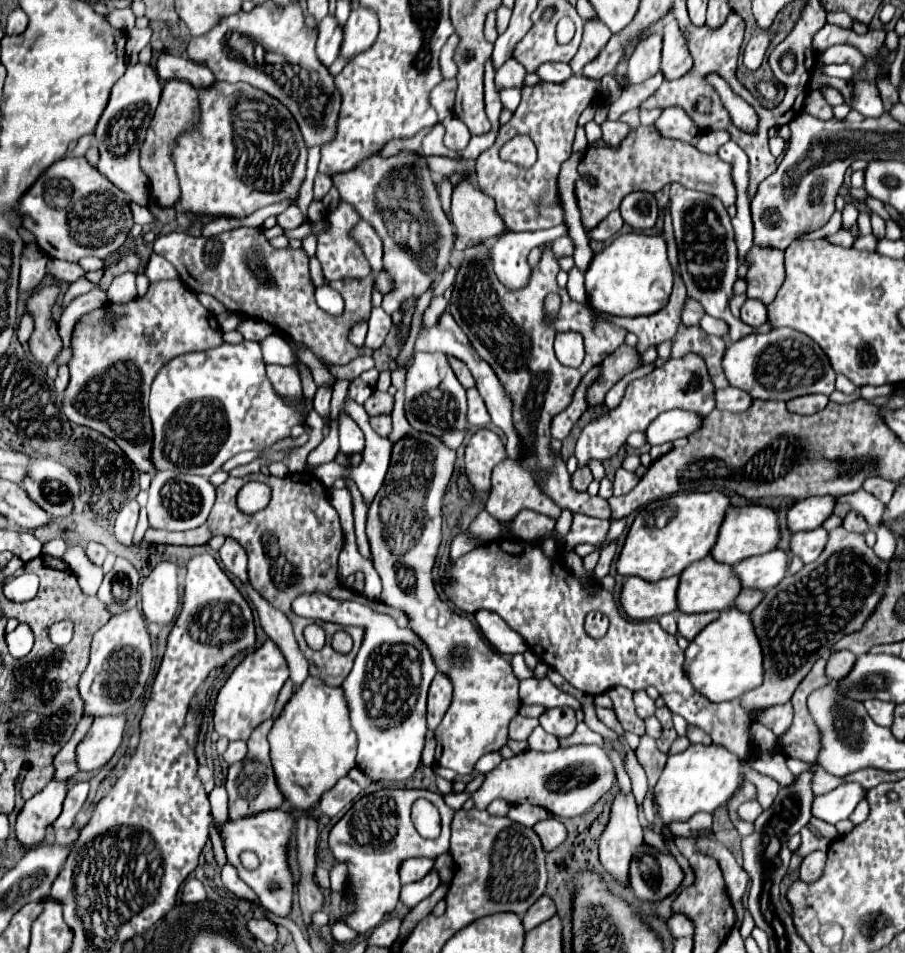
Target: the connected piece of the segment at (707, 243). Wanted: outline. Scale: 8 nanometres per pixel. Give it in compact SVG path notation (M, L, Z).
M671 185L671 217L673 217L673 229L679 249L679 267L681 277L685 281L687 293L703 303L705 311L717 319L723 319L729 323L729 339L737 341L753 333L753 327L743 323L741 319L733 317L729 311L729 299L731 299L731 285L737 279L737 267L739 267L739 255L737 255L737 243L735 243L735 231L731 225L731 217L727 215L725 205L707 193L687 189L683 185Z

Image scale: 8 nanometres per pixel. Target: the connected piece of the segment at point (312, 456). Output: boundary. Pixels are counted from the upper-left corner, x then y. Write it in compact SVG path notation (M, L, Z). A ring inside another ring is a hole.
M333 419L329 423L329 435L321 441L321 445L317 449L313 449L307 457L307 463L311 463L315 467L315 463L329 463L333 461L333 457L339 453L339 443L337 443L337 435L339 435L339 423L337 419Z

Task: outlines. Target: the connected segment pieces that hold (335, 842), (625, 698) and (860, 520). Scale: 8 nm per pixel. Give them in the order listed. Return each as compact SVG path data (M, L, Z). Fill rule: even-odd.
M381 789L369 793L353 803L353 807L337 821L337 825L329 833L329 849L335 859L347 863L347 887L349 895L355 899L355 911L345 919L347 927L357 931L359 935L369 933L377 927L385 915L389 915L399 902L401 882L399 867L409 857L429 857L437 859L439 855L449 851L449 825L453 819L453 811L443 803L439 793L423 791L423 789ZM419 797L427 797L441 813L441 839L427 841L423 839L411 819L411 803Z
M613 687L611 691L607 691L607 695L613 701L613 709L615 709L617 719L623 725L623 729L643 735L643 721L635 713L633 692L629 691L627 687Z
M851 511L851 513L843 519L843 527L845 527L847 531L851 531L851 533L861 533L861 535L865 535L867 529L869 529L869 523L865 521L865 517L863 517L861 513Z

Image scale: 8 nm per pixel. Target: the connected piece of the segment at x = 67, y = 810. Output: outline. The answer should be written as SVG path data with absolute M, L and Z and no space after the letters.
M75 783L75 785L69 789L67 799L65 799L65 803L63 803L63 811L61 811L61 815L57 817L57 821L53 823L53 829L55 829L55 831L57 831L57 829L63 829L63 827L67 829L67 827L73 825L73 819L75 819L75 815L81 811L87 795L89 795L89 783Z

